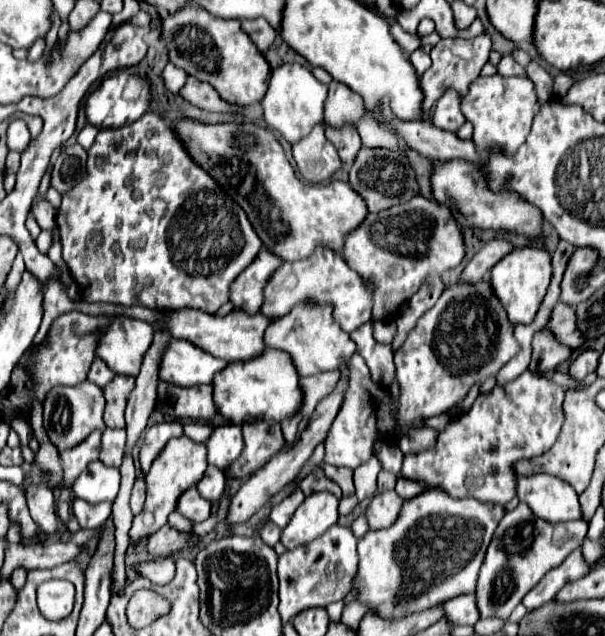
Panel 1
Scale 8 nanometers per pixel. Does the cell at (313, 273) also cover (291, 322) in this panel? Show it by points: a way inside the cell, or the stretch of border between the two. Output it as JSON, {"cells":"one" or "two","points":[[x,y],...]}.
{"cells":"two","points":[[272,319],[274,317],[283,317],[294,308],[294,305],[301,304],[305,300],[330,303]]}

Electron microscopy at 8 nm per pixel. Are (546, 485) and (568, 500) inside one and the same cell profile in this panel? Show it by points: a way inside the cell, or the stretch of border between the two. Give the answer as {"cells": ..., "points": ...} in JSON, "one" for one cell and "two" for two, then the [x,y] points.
{"cells":"one","points":[[557,491]]}

